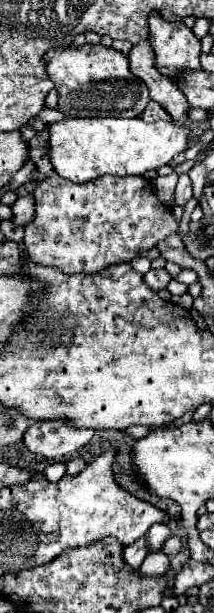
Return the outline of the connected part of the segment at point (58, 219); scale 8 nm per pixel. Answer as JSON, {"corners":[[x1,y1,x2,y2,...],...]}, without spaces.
{"corners":[[53,176,35,184,35,222,25,228,25,248,33,262,43,266,53,266,65,274,77,272,99,272,105,266,129,262,139,252,151,250,155,242,177,232,179,224,165,204,161,204,153,192,153,184,147,178,115,178,103,176,91,182,73,184,63,182,63,178]]}

